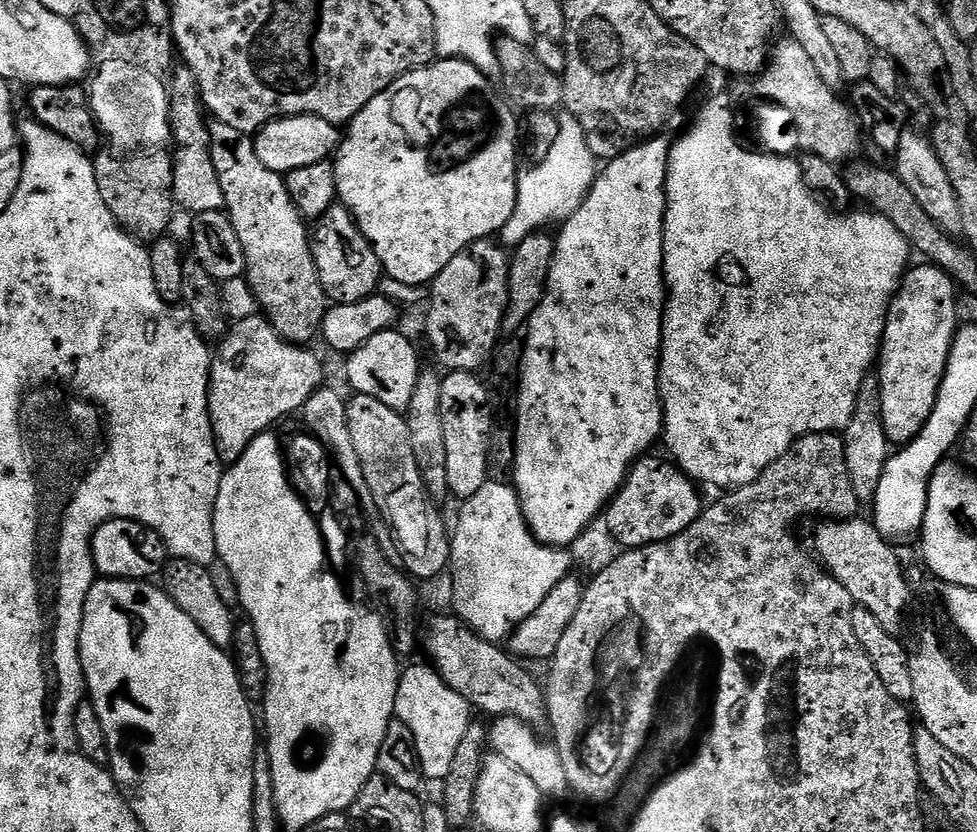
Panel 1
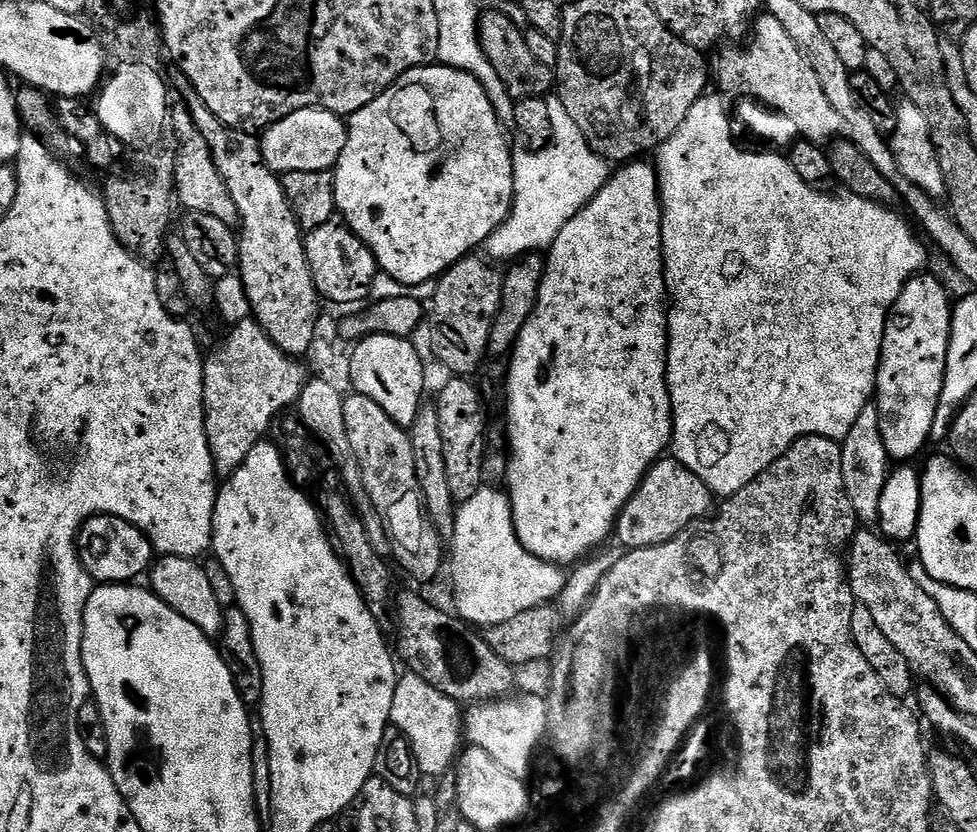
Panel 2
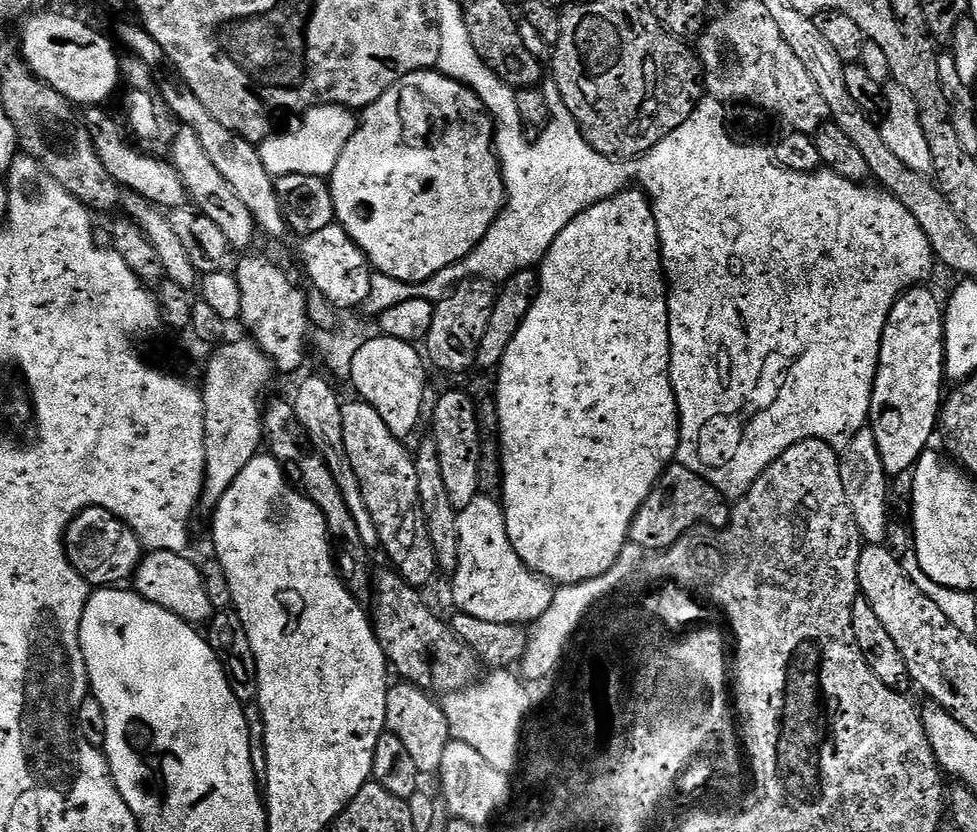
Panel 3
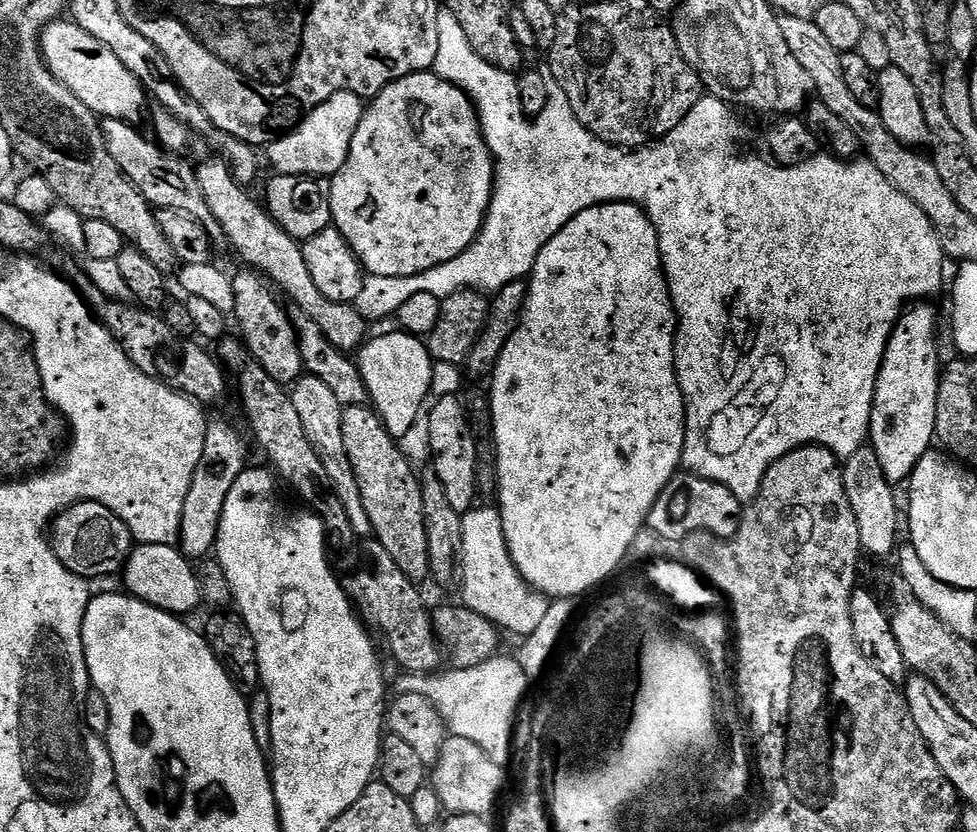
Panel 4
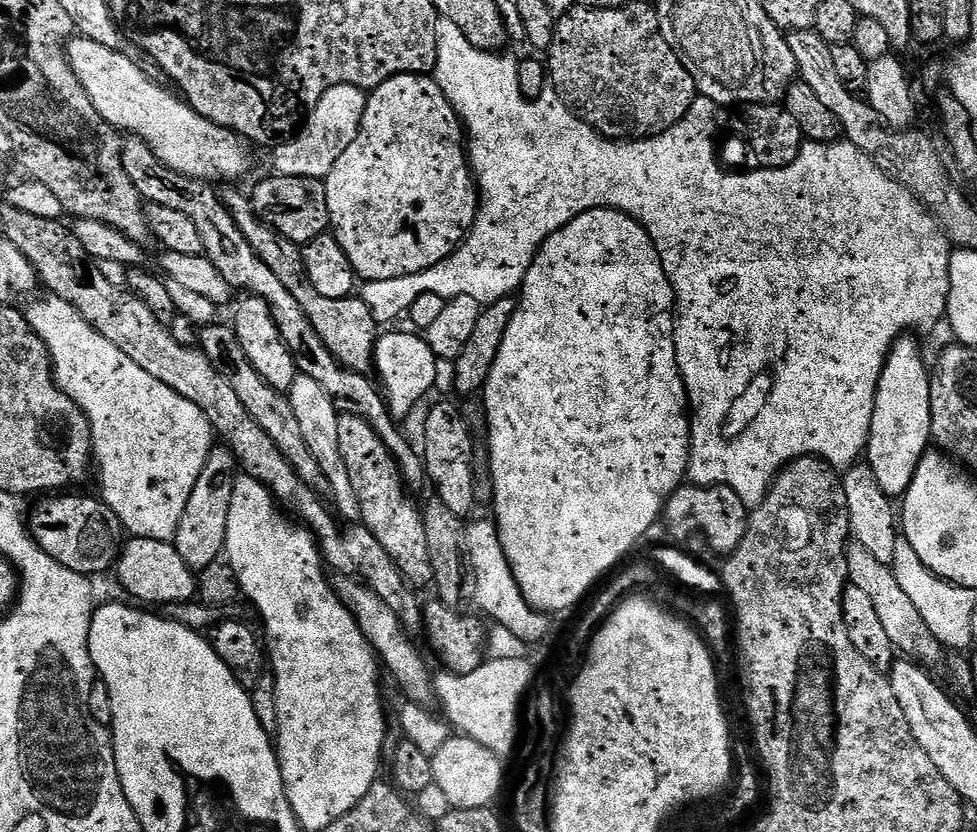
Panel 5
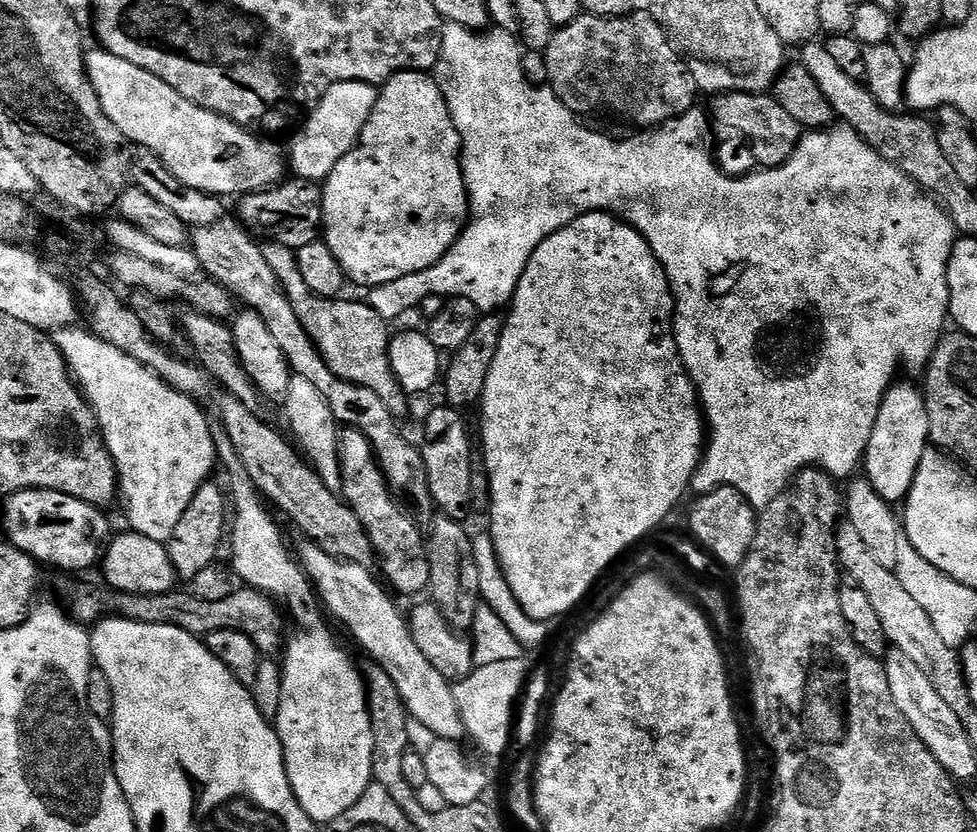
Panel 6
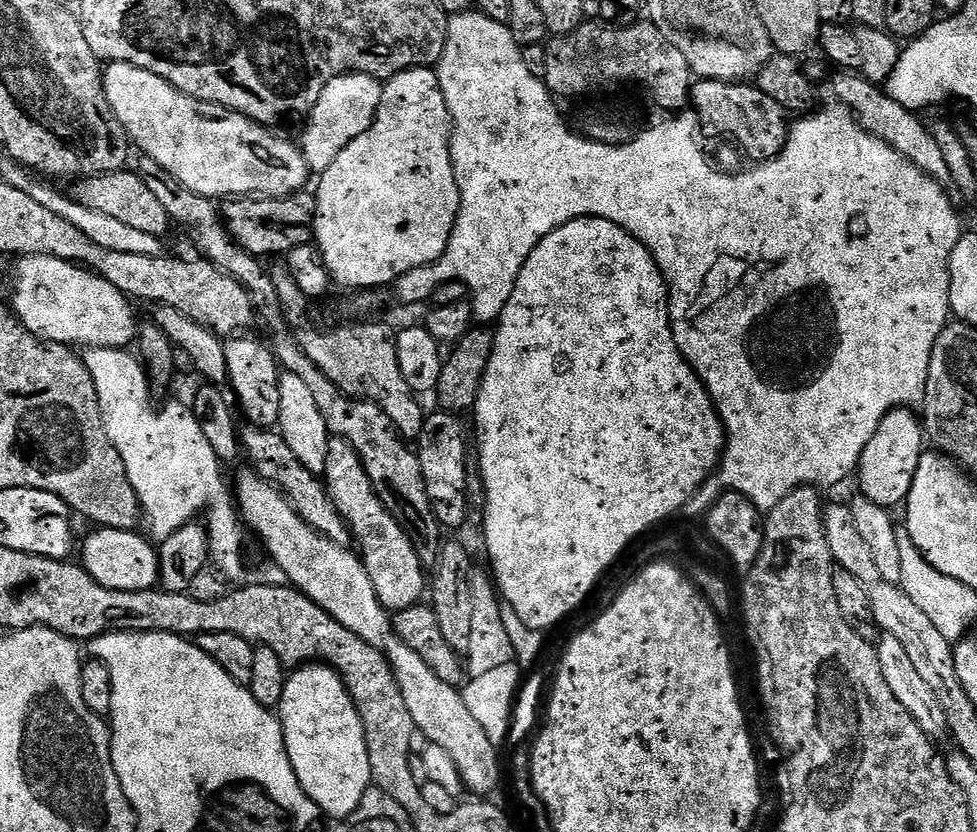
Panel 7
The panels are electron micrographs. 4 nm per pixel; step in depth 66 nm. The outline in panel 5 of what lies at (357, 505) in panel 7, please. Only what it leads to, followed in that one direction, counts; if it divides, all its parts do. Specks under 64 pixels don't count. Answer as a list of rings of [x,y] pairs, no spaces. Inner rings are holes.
[[[341,414],[338,418],[338,447],[342,449],[342,462],[346,462],[350,486],[358,496],[360,520],[364,527],[382,542],[386,554],[390,554],[409,584],[431,585],[432,567],[430,549],[426,546],[424,517],[418,504],[407,496],[409,493],[400,478],[400,468],[388,447],[367,422],[354,414]]]

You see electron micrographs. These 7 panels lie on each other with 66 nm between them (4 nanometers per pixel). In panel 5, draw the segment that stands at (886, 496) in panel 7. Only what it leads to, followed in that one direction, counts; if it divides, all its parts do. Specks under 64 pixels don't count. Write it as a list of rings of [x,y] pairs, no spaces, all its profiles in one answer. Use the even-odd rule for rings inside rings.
[[[912,334],[899,336],[888,351],[876,387],[874,418],[868,435],[866,462],[874,470],[874,478],[878,478],[878,486],[882,486],[889,498],[900,498],[907,492],[918,462],[929,451],[932,440],[932,377],[915,338]]]

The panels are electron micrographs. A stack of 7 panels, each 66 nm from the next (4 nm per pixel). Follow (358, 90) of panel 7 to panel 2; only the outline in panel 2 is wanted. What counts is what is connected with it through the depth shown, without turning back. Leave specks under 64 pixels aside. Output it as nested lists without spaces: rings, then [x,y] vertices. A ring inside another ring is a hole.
[[[321,108],[298,110],[265,128],[260,140],[264,163],[277,174],[285,172],[326,172],[335,169],[348,137],[347,123]]]

